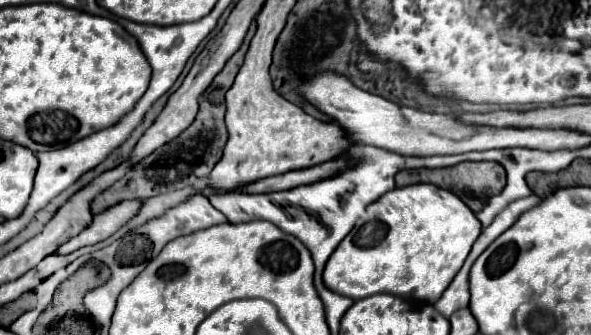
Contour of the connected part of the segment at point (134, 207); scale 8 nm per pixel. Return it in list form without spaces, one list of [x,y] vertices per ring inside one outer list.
[[[124,200],[124,202],[110,206],[108,210],[96,214],[92,224],[86,230],[82,230],[76,238],[70,238],[66,244],[62,244],[56,250],[56,254],[70,254],[82,246],[90,246],[90,244],[106,240],[118,228],[130,222],[140,212],[140,206],[142,206],[142,200]]]

